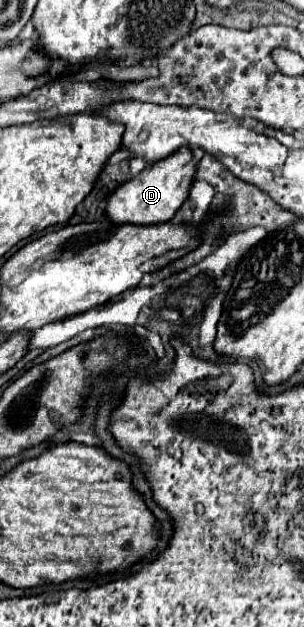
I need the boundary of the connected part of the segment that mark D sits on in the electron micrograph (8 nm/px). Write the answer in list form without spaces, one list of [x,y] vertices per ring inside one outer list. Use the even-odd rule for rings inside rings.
[[[176,152],[168,160],[156,164],[156,168],[144,168],[140,176],[126,180],[120,184],[108,198],[104,208],[104,216],[114,224],[138,224],[138,226],[152,226],[160,222],[172,220],[178,212],[182,202],[188,198],[190,186],[194,182],[196,164],[192,152]]]

